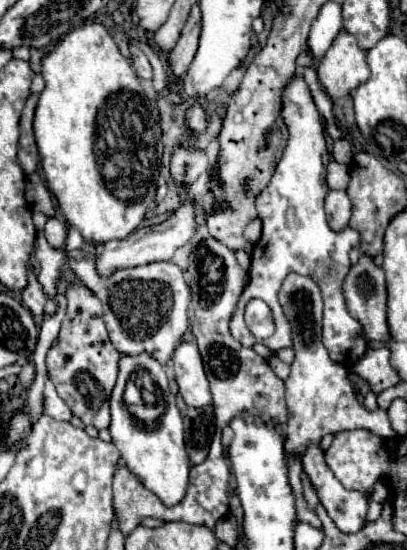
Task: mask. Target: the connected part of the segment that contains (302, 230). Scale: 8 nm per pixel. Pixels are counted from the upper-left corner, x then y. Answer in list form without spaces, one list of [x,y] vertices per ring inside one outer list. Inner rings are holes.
[[[296,71],[290,83],[282,89],[282,119],[290,135],[270,185],[262,191],[260,199],[256,199],[258,217],[262,221],[262,237],[252,249],[250,283],[240,295],[238,307],[230,319],[230,333],[244,347],[256,345],[256,337],[248,331],[244,323],[244,307],[248,299],[258,297],[270,305],[276,321],[274,335],[264,339],[262,345],[274,351],[292,347],[292,323],[288,321],[282,305],[278,303],[278,291],[288,273],[308,275],[318,283],[324,299],[322,343],[332,361],[350,367],[352,363],[356,363],[356,359],[360,359],[360,355],[364,355],[368,347],[360,323],[346,309],[346,299],[342,291],[344,279],[350,271],[348,253],[352,247],[358,247],[360,236],[350,227],[346,227],[341,232],[332,231],[326,223],[324,199],[328,195],[328,185],[324,179],[326,171],[322,163],[322,155],[326,153],[326,131],[324,131],[324,123],[320,121],[320,113],[316,109],[312,91],[300,71]]]

